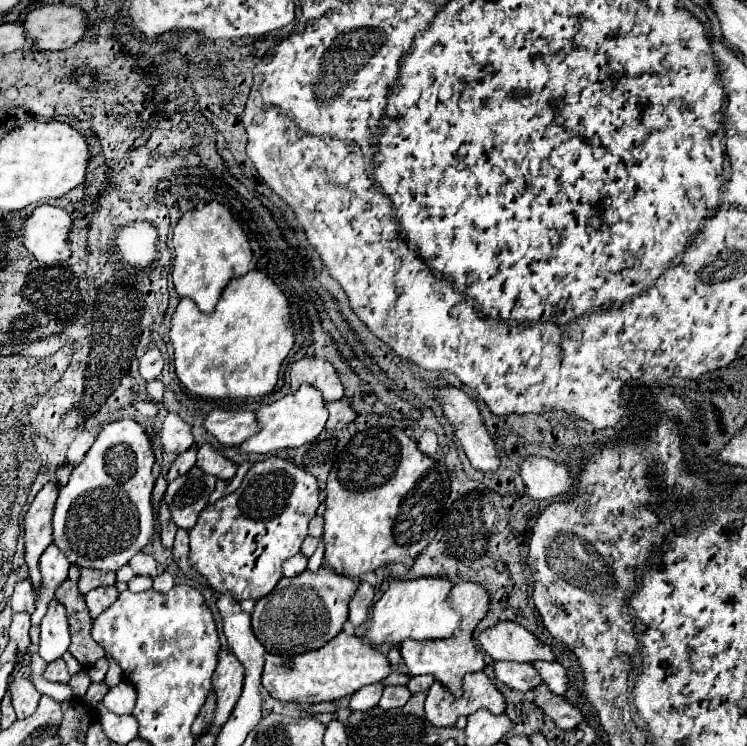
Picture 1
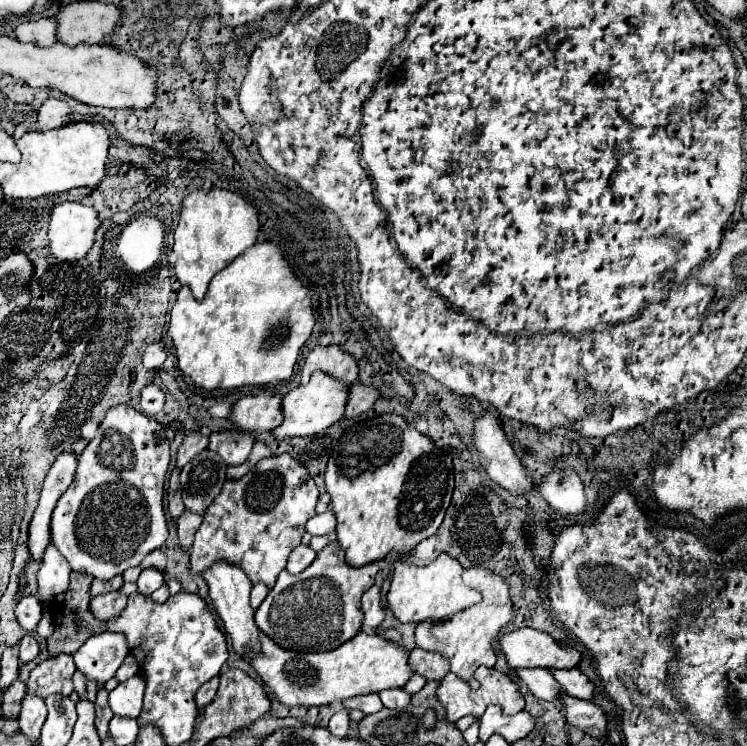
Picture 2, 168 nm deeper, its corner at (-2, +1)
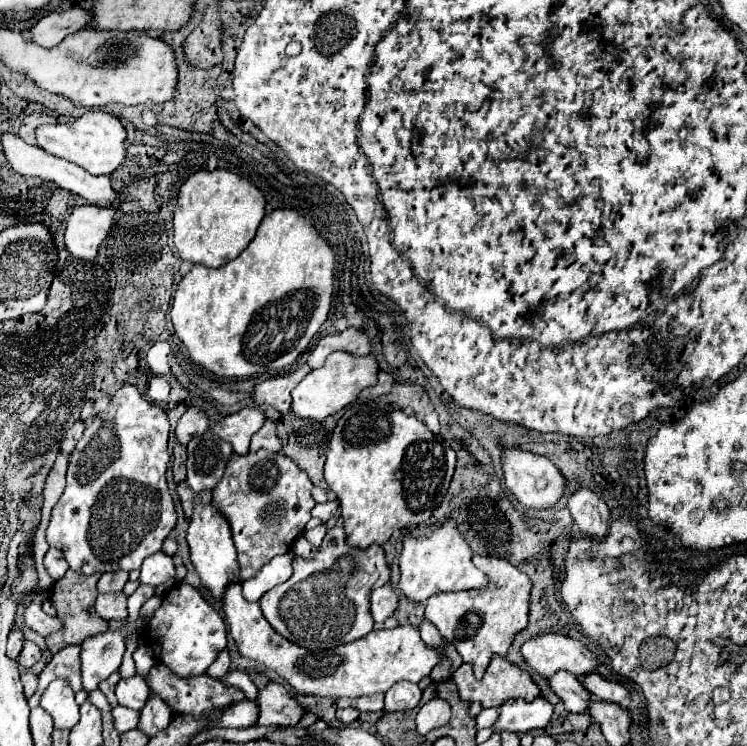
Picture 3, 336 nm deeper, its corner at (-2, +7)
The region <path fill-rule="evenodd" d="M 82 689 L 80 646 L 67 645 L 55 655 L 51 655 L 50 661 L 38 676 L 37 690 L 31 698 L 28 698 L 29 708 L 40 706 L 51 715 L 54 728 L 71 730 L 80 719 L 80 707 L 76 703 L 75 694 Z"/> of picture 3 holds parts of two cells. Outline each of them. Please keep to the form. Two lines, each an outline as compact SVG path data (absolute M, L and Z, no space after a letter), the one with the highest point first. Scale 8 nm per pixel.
M67 645L55 655L51 655L50 661L38 676L38 687L35 694L28 698L30 709L39 706L43 691L47 689L51 682L59 678L68 681L73 692L83 689L79 645Z
M63 678L55 679L41 694L39 706L51 715L54 728L71 730L79 722L80 707L75 694Z

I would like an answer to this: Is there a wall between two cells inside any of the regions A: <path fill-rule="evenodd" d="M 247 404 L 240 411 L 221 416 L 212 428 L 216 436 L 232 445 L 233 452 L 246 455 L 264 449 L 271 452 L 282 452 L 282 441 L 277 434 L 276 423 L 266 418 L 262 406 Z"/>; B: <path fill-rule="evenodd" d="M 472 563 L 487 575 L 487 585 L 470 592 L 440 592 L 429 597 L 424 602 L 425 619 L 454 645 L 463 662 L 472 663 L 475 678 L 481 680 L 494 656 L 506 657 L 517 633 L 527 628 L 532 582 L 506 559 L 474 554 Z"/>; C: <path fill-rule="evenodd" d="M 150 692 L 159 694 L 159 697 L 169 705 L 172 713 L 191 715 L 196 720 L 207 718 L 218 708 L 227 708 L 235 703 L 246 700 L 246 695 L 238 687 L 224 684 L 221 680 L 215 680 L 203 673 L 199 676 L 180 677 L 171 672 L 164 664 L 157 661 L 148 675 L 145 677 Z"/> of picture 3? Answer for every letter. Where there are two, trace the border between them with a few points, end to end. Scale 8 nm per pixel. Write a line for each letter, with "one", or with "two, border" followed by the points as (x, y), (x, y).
A: two, border (266, 418), (249, 441), (248, 448), (250, 451)
B: one
C: one

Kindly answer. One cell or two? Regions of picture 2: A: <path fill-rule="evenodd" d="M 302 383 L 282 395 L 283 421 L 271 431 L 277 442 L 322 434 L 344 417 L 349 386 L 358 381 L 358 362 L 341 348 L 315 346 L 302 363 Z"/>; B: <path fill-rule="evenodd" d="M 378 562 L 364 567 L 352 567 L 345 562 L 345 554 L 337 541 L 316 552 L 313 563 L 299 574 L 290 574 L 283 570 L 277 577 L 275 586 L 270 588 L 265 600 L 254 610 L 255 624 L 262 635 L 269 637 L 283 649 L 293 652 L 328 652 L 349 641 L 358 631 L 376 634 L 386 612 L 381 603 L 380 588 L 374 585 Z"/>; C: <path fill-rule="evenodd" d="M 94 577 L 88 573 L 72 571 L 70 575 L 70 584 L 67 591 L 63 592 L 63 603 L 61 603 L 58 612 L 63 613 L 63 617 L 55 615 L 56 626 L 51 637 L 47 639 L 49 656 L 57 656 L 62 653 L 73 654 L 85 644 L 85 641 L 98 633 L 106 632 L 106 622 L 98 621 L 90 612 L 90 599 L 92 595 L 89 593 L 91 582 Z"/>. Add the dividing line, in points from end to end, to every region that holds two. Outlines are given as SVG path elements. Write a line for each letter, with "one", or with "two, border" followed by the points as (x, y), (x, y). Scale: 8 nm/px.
A: two, border (302, 383), (307, 381), (315, 371), (320, 370), (348, 386)
B: two, border (373, 585), (359, 599), (360, 610), (363, 616), (360, 629)
C: one

